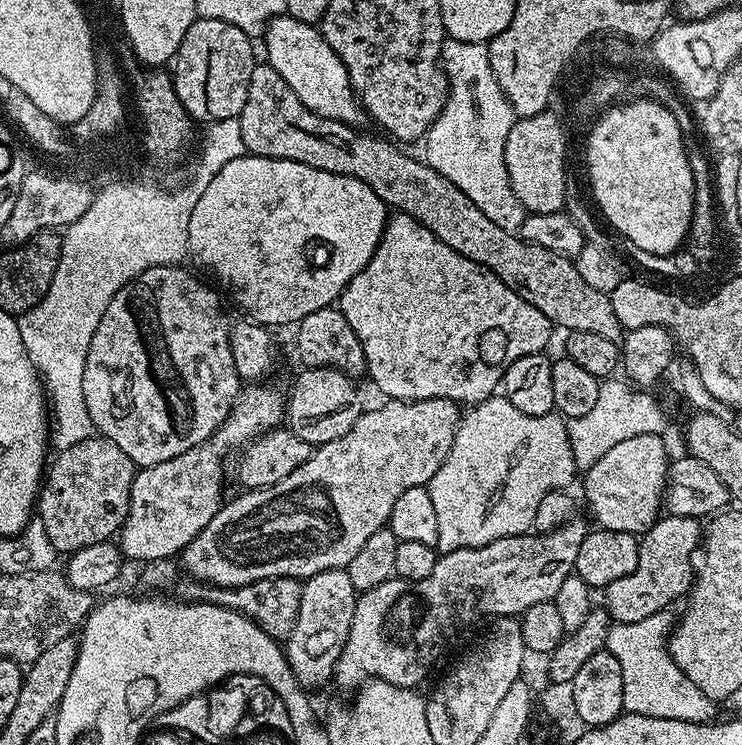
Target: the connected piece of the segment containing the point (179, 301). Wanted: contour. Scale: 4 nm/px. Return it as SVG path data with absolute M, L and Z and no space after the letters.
M163 264L147 268L141 276L135 276L128 285L106 306L106 314L102 314L102 322L98 322L98 330L94 330L94 338L90 338L90 350L84 359L82 370L82 398L86 402L86 410L92 419L93 429L105 436L118 450L123 450L126 458L136 463L137 469L153 468L158 462L170 462L170 458L178 458L178 454L186 454L186 450L194 450L198 445L206 443L226 422L234 402L240 397L242 381L234 366L232 353L232 337L229 321L224 321L224 312L220 309L220 300L212 288L207 288L196 276L191 276L184 266Z

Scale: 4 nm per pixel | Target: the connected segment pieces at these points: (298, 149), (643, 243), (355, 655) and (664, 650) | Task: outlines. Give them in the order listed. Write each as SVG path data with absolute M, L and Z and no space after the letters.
M258 62L254 66L254 74L250 74L250 90L246 90L246 106L242 106L238 119L242 126L242 142L251 155L269 156L271 160L293 160L314 166L318 170L326 170L330 174L358 178L358 182L366 182L366 186L370 186L370 190L374 190L374 194L378 194L378 198L382 198L389 209L405 212L407 216L426 226L426 230L433 232L439 240L446 242L450 250L458 250L458 254L478 262L483 268L490 269L495 276L502 278L502 282L506 282L510 290L526 298L530 306L538 306L538 310L542 310L542 314L546 314L546 318L557 329L593 332L615 341L621 339L622 329L618 314L614 312L611 295L589 286L582 274L578 274L573 257L554 254L554 250L546 250L546 246L527 244L515 231L490 222L490 218L486 218L486 214L482 214L482 210L478 210L478 206L474 206L474 202L470 202L470 198L466 198L466 194L458 190L454 182L447 180L442 173L435 172L423 159L415 160L414 157L407 156L400 149L403 147L397 146L391 139L380 134L371 136L368 132L360 132L364 130L357 130L353 125L343 124L341 120L314 114L314 110L307 108L302 98L298 98L298 94L294 94L294 90L286 86L282 74L278 74L278 70L271 68L267 62Z
M640 99L623 102L616 102L613 108L605 107L599 115L595 117L592 129L588 132L588 184L592 187L592 196L596 199L596 204L600 207L602 215L608 219L608 224L612 228L617 228L626 239L629 240L633 249L640 249L650 255L669 257L673 253L681 251L682 245L687 241L690 222L692 221L692 211L694 210L694 174L690 170L690 162L687 160L687 148L684 145L684 136L679 129L678 121L674 115L659 104L658 101Z
M573 518L553 532L503 536L481 548L445 552L437 559L434 571L427 578L393 578L382 582L382 586L374 586L374 590L359 593L354 622L350 622L346 646L336 663L334 684L340 688L355 689L371 678L385 680L399 688L416 688L427 678L428 667L439 658L448 640L454 639L467 624L483 616L516 618L534 606L534 602L555 600L558 586L562 586L562 578L573 575L578 550L582 550L582 542L589 534L590 524L585 520Z
M665 610L651 614L640 622L613 623L608 632L606 651L618 658L622 666L622 702L624 712L633 712L654 718L674 718L703 724L711 721L717 705L674 662L668 652L668 638L674 627L674 616Z

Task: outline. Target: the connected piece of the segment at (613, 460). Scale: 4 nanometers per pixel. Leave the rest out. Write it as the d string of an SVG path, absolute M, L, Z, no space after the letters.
M638 434L638 438L626 438L626 442L618 442L618 446L613 446L606 454L602 454L602 458L598 458L598 462L594 462L594 466L583 473L584 500L592 511L591 519L596 519L595 523L599 527L633 534L643 534L654 527L662 516L664 488L668 484L670 455L668 456L668 448L664 445L664 438L660 434Z

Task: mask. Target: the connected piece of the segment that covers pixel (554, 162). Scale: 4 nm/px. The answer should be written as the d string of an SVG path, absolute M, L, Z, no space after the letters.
M545 110L533 116L521 116L515 126L506 134L506 174L514 190L514 198L522 202L525 213L550 214L565 207L564 195L568 192L568 172L564 163L568 160L568 140L564 137L564 124L552 113Z

